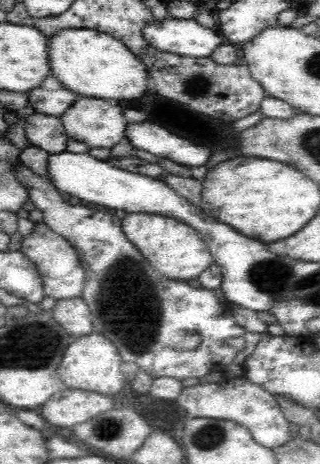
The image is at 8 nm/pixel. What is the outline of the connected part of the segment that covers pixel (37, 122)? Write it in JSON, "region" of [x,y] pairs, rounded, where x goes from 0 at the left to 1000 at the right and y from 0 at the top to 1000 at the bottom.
{"region":[[[106,244],[75,256],[78,289],[97,315],[141,321],[156,334],[197,330],[216,295],[184,252]]]}

